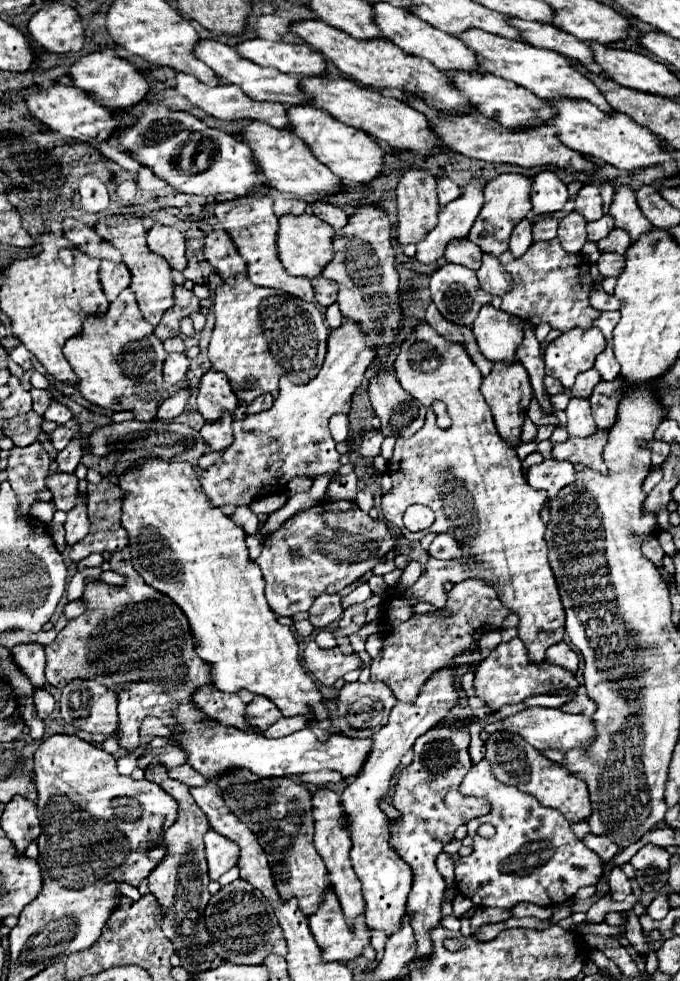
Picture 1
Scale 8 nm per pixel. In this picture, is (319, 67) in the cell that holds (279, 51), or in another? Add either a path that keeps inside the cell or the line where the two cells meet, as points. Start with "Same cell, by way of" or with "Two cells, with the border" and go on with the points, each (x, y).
Same cell, by way of (299, 59)

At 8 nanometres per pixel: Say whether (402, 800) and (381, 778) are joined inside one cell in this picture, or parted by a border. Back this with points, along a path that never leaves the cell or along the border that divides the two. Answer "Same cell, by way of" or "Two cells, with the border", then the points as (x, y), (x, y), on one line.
Two cells, with the border (390, 801), (394, 780), (397, 776), (399, 768), (401, 767)

